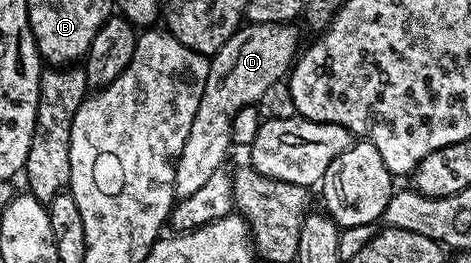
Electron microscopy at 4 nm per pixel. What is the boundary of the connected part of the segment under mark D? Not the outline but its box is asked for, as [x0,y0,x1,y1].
[174,22,299,199]

